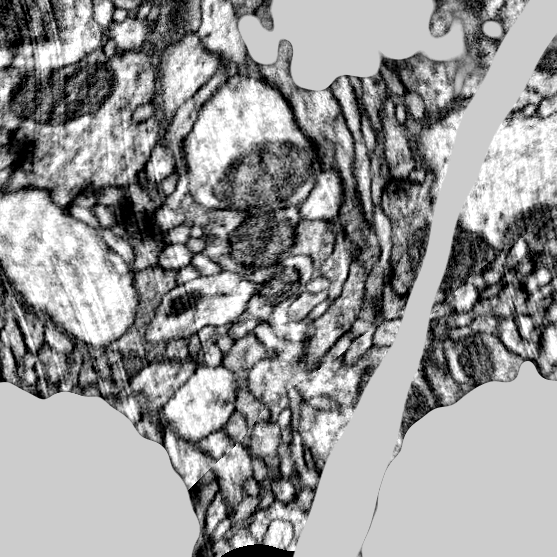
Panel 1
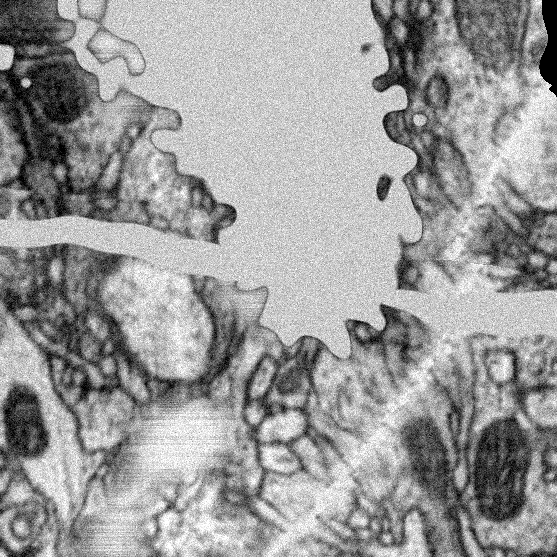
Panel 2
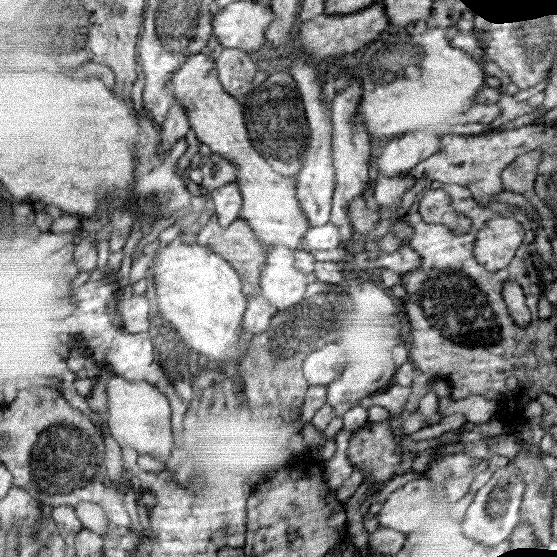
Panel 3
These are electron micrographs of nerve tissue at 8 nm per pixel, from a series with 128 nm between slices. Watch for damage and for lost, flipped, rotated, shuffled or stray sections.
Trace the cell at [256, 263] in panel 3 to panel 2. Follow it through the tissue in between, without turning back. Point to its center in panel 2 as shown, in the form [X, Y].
[220, 301]

